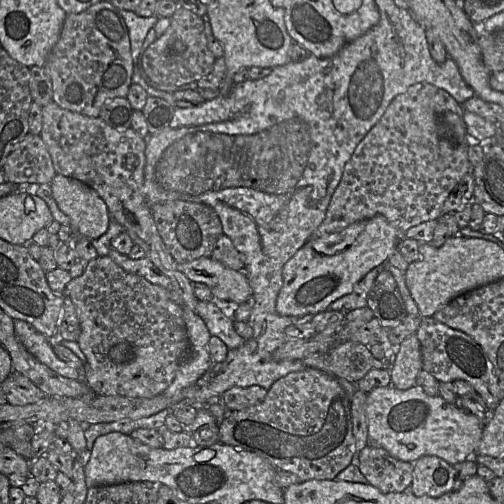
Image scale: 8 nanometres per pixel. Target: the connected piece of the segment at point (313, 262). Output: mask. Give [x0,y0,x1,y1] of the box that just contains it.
[276,214,403,316]

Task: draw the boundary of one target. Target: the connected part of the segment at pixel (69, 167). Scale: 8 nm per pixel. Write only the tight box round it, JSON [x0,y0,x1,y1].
[40,101,198,310]

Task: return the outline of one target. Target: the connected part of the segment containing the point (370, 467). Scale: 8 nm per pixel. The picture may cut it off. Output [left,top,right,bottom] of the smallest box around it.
[359,444,413,493]

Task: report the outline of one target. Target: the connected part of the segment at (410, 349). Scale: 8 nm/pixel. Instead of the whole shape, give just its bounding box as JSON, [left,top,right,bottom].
[390,334,422,390]

